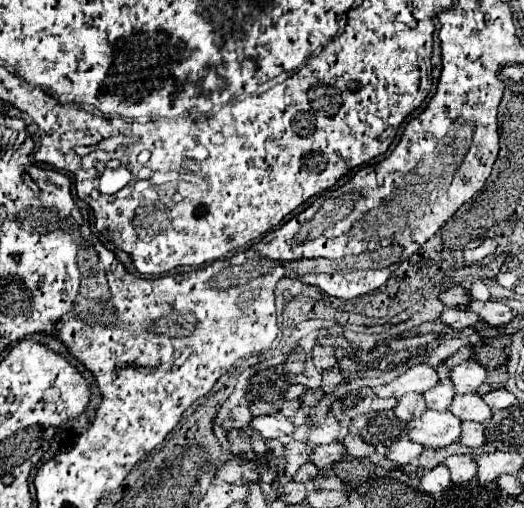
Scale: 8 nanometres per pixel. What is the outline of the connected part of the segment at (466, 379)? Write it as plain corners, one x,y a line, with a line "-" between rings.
462,361
460,365
452,367
450,371
450,379
454,383
454,391
456,393
474,393
486,379
486,369
474,361

